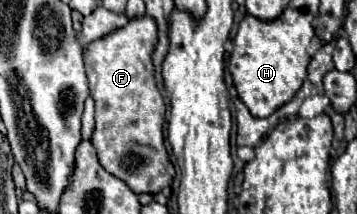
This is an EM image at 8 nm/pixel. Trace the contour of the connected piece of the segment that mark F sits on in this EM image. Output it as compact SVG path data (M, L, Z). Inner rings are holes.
M150 16L132 18L124 28L94 40L84 50L86 76L96 102L96 128L92 144L98 160L110 174L124 180L136 194L156 194L174 178L174 166L164 148L164 100L154 82L154 66L150 60L156 42L156 24ZM130 142L150 146L156 154L130 154Z

